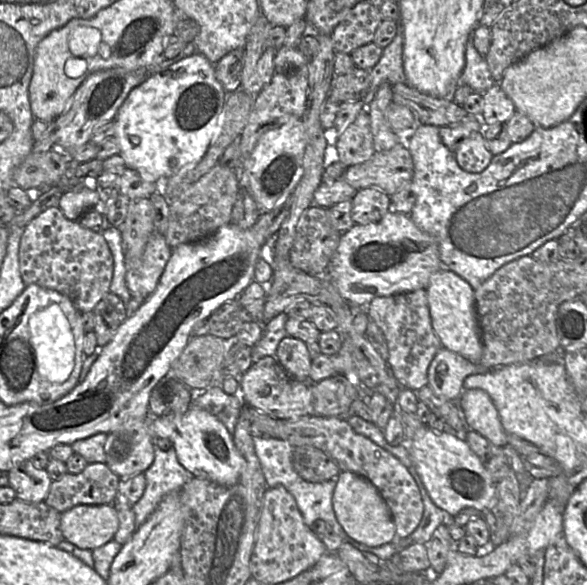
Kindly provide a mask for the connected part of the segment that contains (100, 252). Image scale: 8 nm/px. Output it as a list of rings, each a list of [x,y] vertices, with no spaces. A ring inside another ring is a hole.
[[[52,206],[34,217],[25,227],[20,238],[19,244],[19,271],[24,284],[37,284],[43,288],[55,290],[66,295],[80,312],[93,311],[95,305],[101,298],[109,292],[110,283],[113,275],[113,256],[111,250],[101,232],[96,232],[83,227],[78,220],[70,220],[65,217],[59,206]]]

